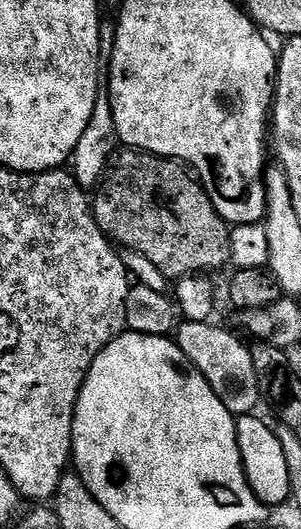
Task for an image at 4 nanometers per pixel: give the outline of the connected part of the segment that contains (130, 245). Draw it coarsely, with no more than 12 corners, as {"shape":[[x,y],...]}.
{"shape":[[117,149],[95,223],[168,280],[231,262],[232,227],[173,158]]}

